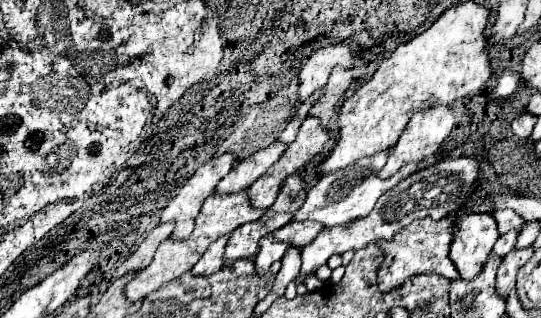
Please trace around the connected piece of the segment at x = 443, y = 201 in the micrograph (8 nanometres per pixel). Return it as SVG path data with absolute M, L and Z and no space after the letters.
M460 156L460 158L448 158L440 160L432 166L426 166L424 170L408 176L398 186L382 194L372 208L372 214L358 218L356 222L348 222L346 226L334 226L328 230L322 230L316 240L302 248L302 268L300 274L294 278L294 284L300 286L306 276L314 276L320 266L328 262L332 254L344 254L348 250L362 250L368 244L378 244L378 240L390 240L400 228L408 226L416 218L434 218L440 220L444 216L454 214L470 196L472 188L476 186L478 178L478 160L472 156Z

